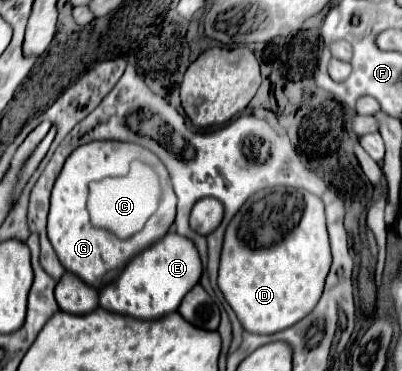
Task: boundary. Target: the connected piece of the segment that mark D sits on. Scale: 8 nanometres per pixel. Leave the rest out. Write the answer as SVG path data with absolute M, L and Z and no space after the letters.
M295 187L255 193L231 219L219 265L219 289L249 333L283 331L317 305L331 267L323 201Z

